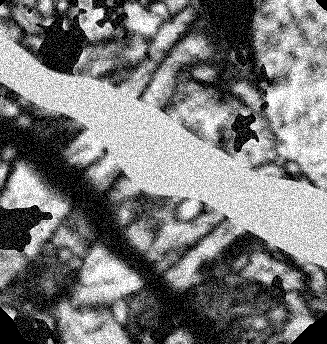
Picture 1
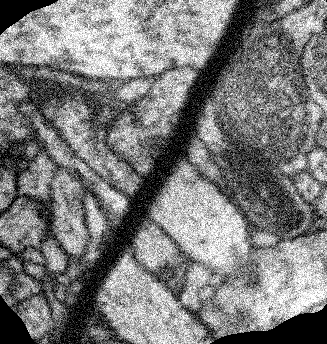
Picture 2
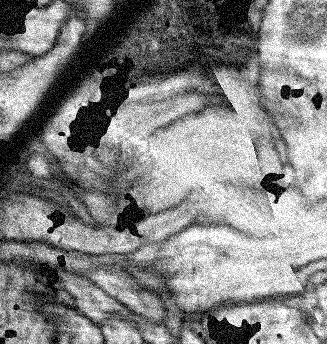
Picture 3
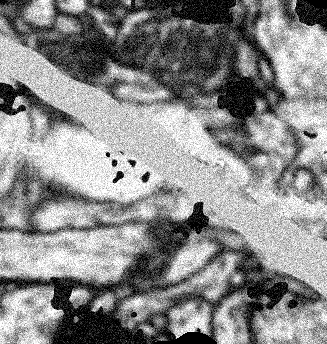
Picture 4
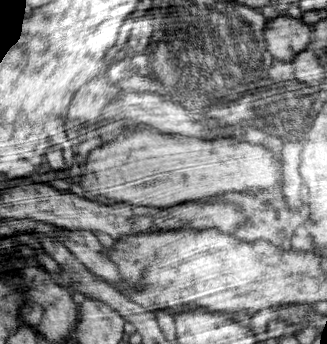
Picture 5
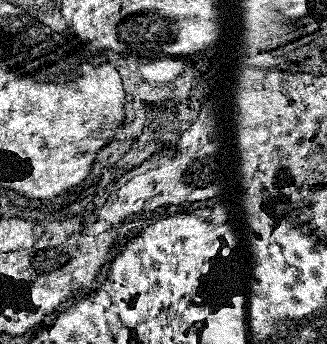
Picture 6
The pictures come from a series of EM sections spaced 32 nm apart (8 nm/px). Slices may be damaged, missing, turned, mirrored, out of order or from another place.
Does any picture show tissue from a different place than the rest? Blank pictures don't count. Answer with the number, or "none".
6

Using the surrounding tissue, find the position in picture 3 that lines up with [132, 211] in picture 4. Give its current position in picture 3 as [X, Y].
[169, 221]

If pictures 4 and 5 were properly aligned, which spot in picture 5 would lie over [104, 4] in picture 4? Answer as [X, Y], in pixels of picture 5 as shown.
[283, 10]

